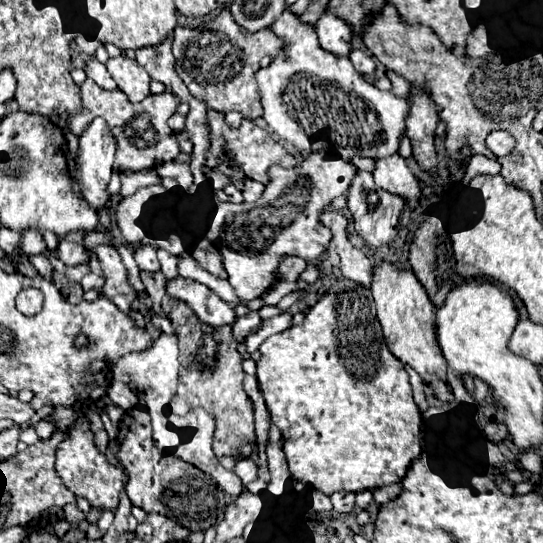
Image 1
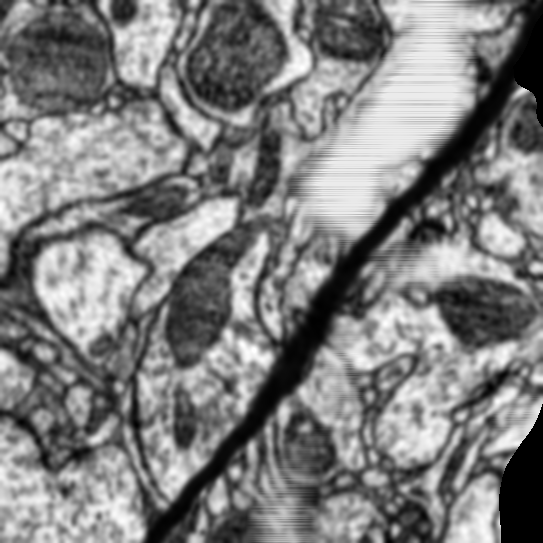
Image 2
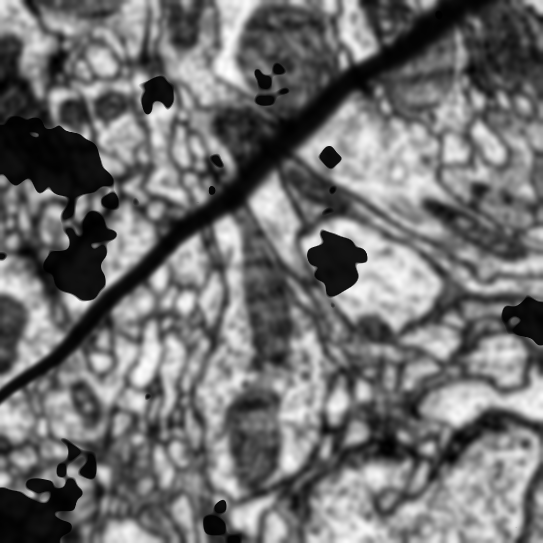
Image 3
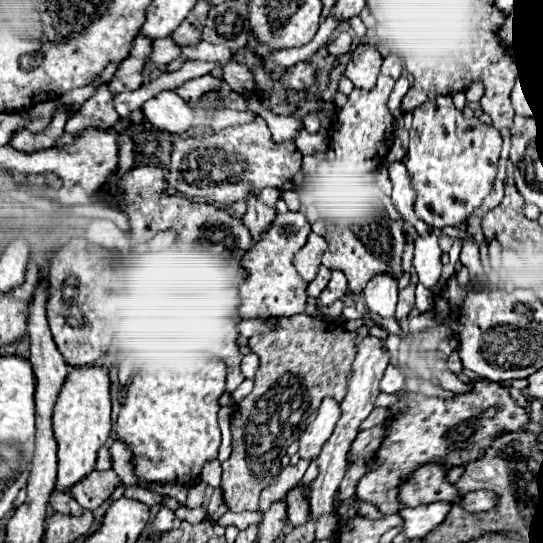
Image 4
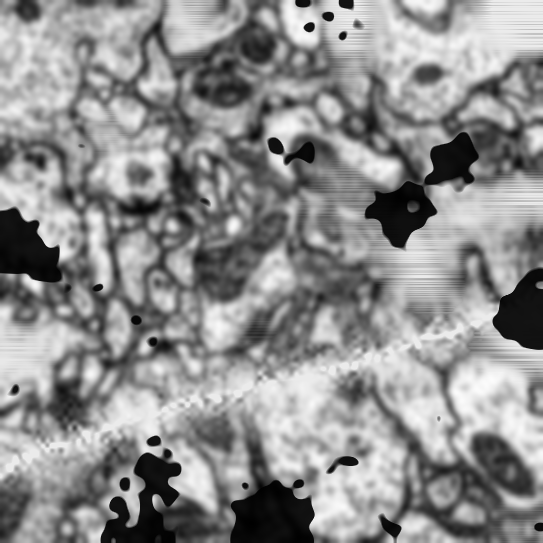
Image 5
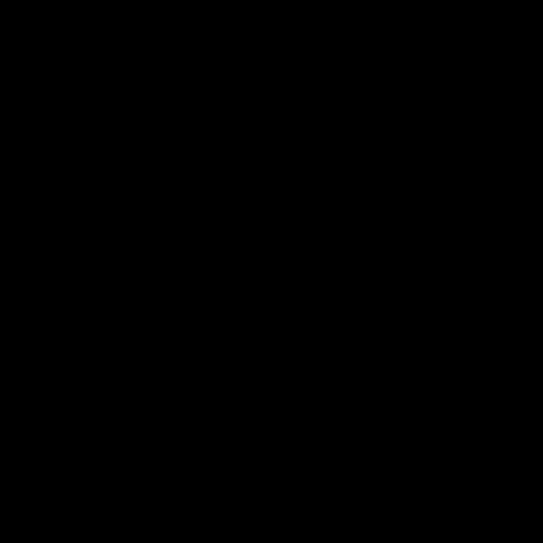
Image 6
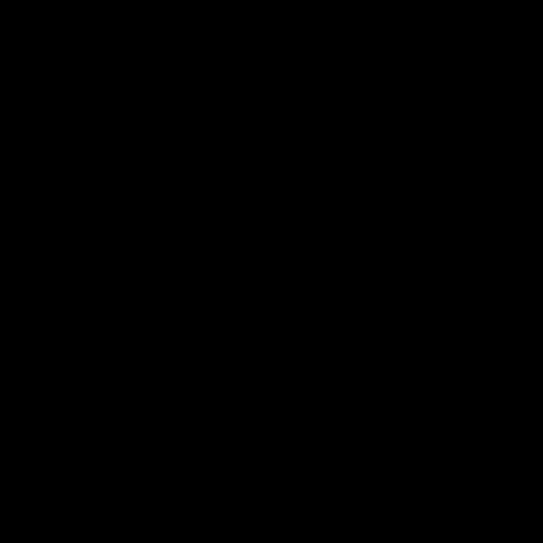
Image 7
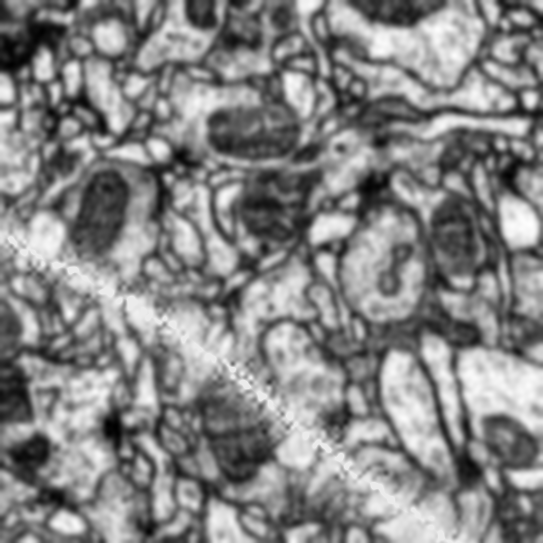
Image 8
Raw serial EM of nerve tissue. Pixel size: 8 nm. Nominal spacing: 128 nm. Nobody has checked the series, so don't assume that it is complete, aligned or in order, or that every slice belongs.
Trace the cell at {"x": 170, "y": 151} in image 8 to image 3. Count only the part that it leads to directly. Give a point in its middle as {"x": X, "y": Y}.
{"x": 111, "y": 112}

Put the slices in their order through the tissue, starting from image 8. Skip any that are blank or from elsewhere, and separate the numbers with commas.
8, 4, 5, 1, 2, 3

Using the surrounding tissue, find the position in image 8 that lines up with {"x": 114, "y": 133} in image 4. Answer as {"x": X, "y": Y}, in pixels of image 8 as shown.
{"x": 350, "y": 104}

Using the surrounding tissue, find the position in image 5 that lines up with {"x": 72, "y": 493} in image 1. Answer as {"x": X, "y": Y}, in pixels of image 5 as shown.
{"x": 54, "y": 529}

